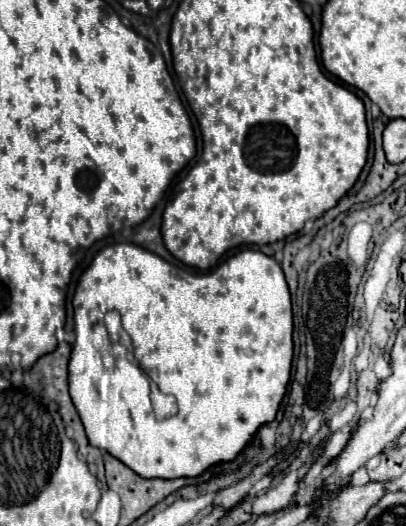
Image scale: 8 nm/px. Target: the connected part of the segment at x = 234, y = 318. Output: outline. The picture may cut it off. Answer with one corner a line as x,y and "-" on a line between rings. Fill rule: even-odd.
118,243
118,245
110,245
104,247
102,251
98,251
98,255
94,257
92,265
82,273
76,293
74,293
74,331
76,331
76,341
72,345
72,355
70,355
70,365
68,365
68,375
70,375
70,397
74,401
74,406
86,427
86,435
90,445
108,451
112,457
116,457
118,461
124,461
124,465
128,465
134,473
138,473
144,479
176,479
176,477
198,477
202,475
208,467
216,465
216,463
224,463
224,461
234,461
236,455
254,439
256,431
264,425
264,423
272,423
280,401
286,395
286,387
290,381
290,371
292,371
292,355
294,355
294,341
292,341
292,299
290,299
290,291
282,273
282,267
268,255
260,253
260,251
252,251
252,249
244,249
236,255
232,255
230,259
226,259
220,267
216,267
212,273
204,273
204,275
192,275
186,269
180,269
176,265
170,265
168,261
164,261
162,257
144,251
138,245
132,243
-
120,311
122,315
122,325
126,329
126,333
132,337
132,345
134,345
134,357
136,357
136,369
142,369
146,379
148,379
148,391
150,391
150,403
152,403
152,413
148,413
144,419
140,417
140,403
138,403
138,389
136,387
122,387
122,361
126,359
126,347
122,349
120,345
112,343
110,337
114,341
120,339
120,315
116,313

